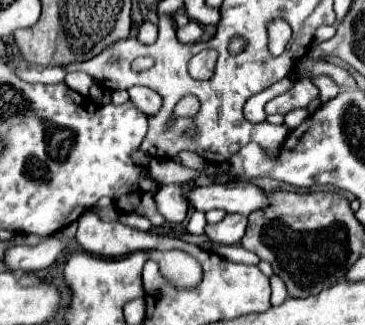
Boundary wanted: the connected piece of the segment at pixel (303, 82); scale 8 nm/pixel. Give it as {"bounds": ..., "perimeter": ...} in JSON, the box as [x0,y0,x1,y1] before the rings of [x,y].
{"bounds":[265,77,319,115],"perimeter":[[[299,77],[295,81],[295,85],[289,91],[285,91],[285,95],[279,95],[273,101],[269,101],[265,105],[265,111],[267,113],[283,113],[285,115],[287,111],[293,111],[293,109],[307,109],[309,103],[317,95],[319,95],[317,85],[309,77]]]}

